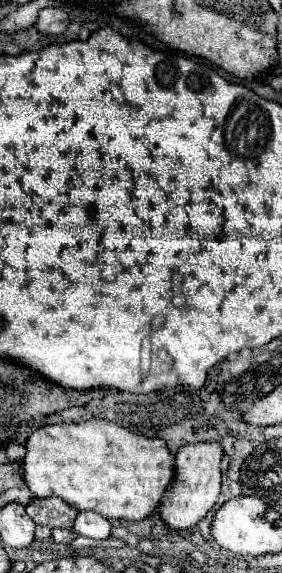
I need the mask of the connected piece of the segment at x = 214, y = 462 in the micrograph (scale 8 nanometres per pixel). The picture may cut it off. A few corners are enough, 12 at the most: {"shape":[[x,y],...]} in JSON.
{"shape":[[220,442],[178,448],[160,504],[170,530],[198,524],[220,494]]}

